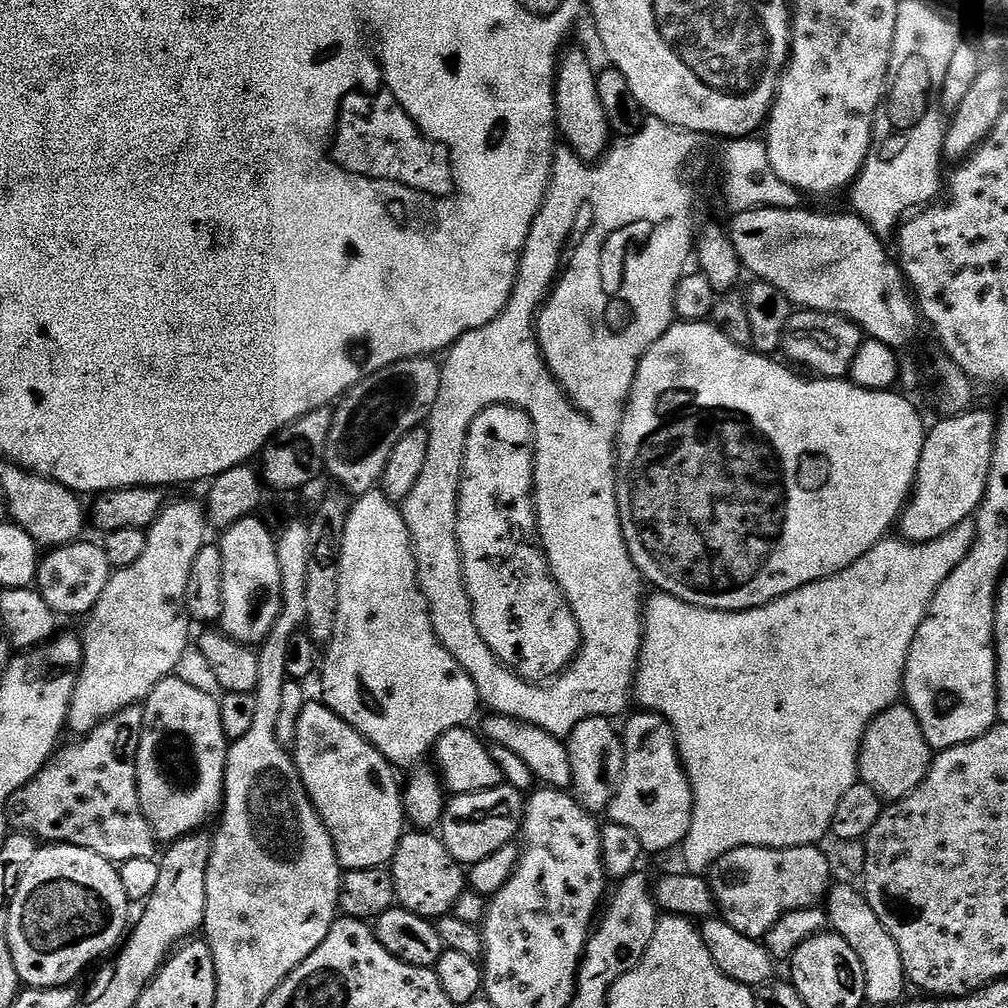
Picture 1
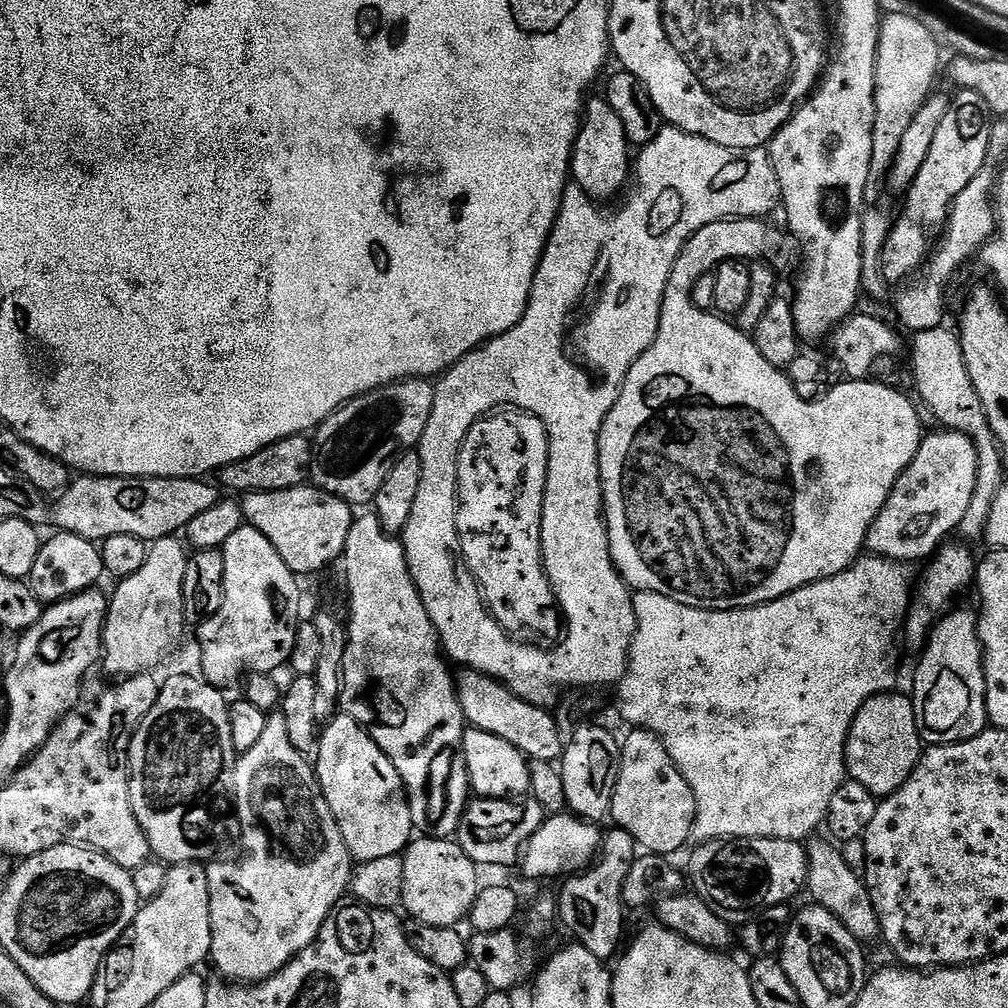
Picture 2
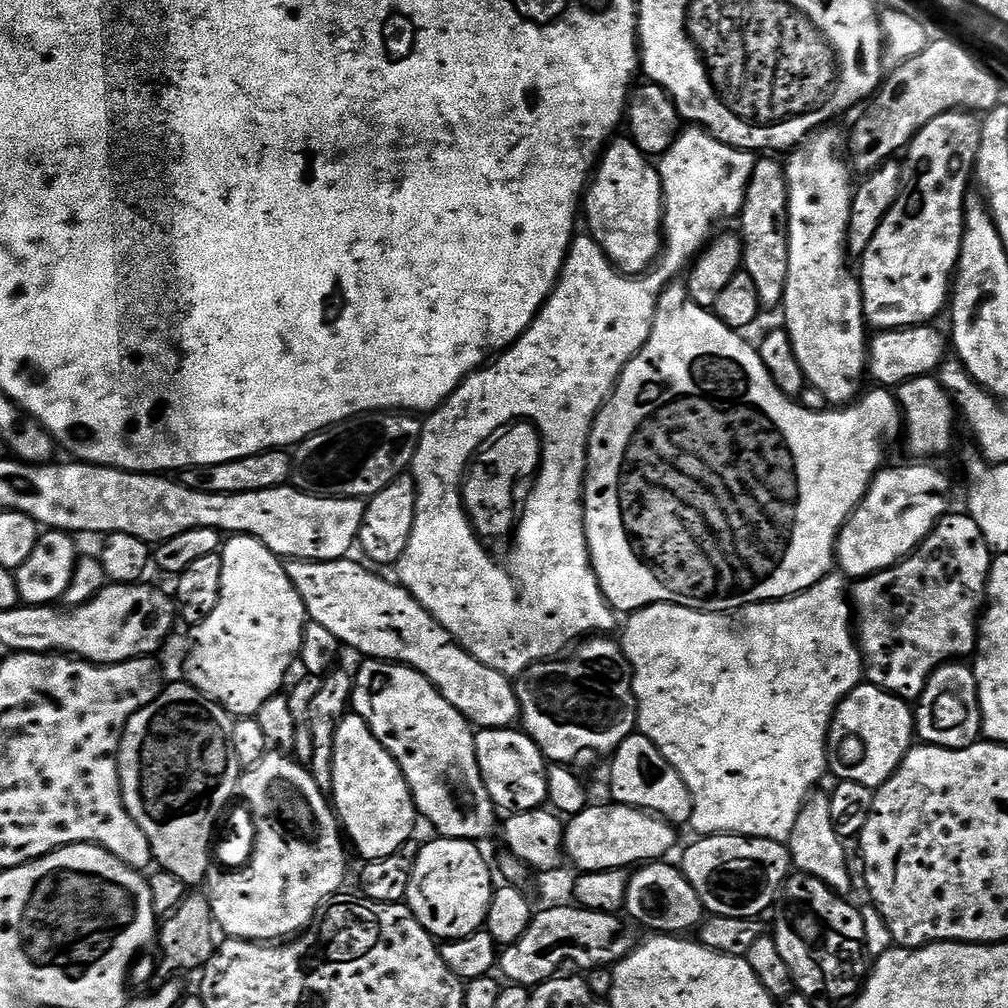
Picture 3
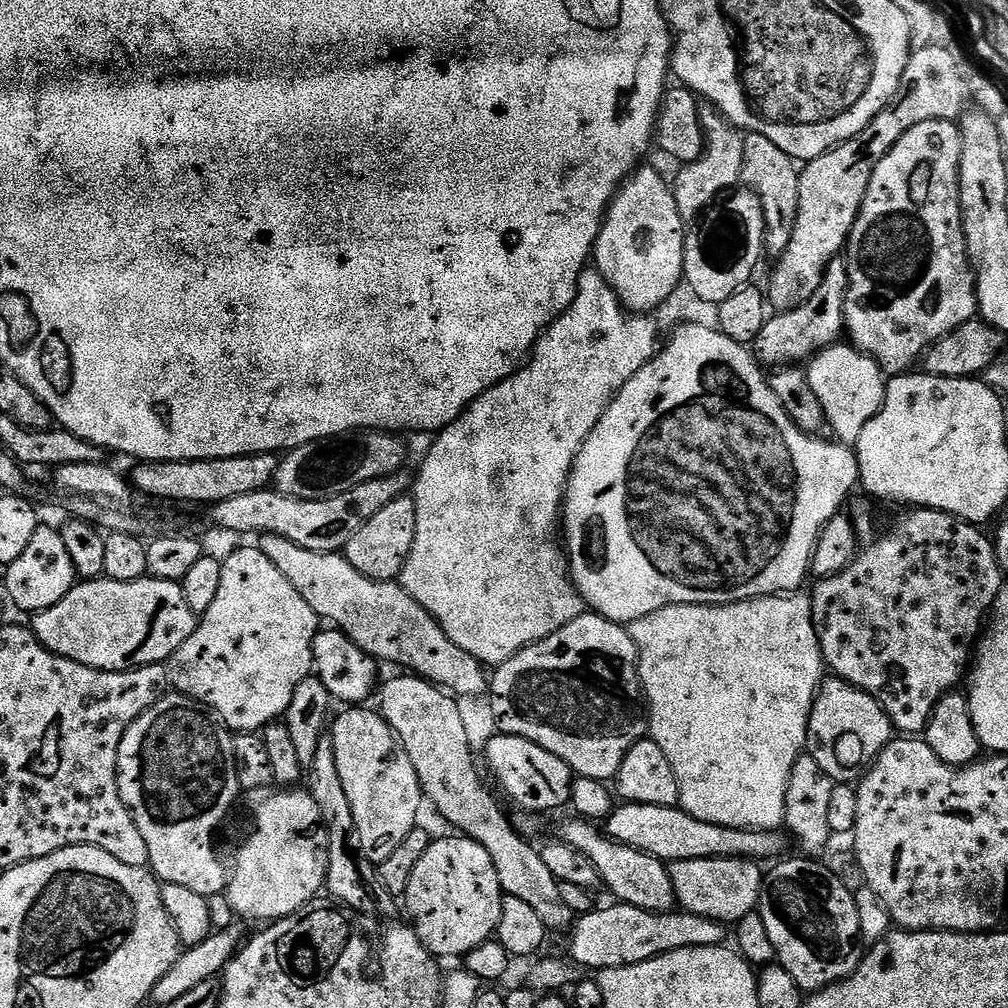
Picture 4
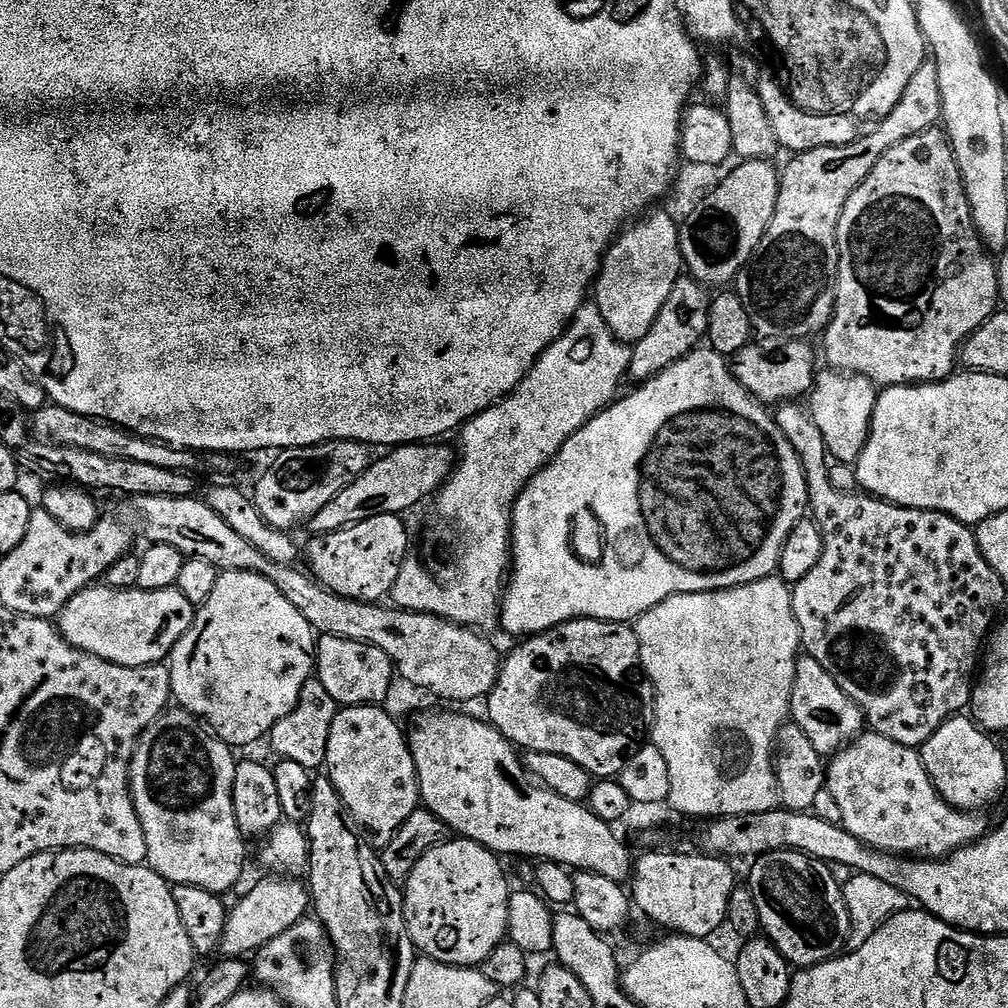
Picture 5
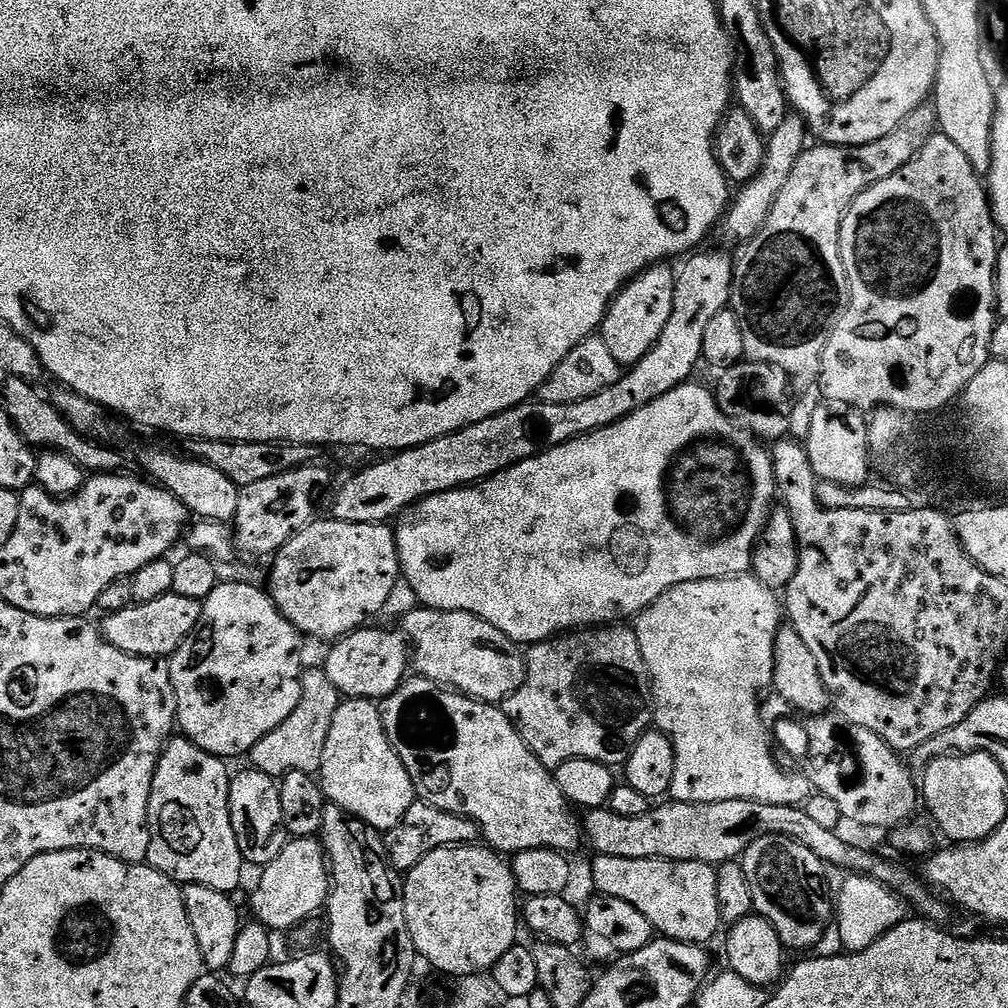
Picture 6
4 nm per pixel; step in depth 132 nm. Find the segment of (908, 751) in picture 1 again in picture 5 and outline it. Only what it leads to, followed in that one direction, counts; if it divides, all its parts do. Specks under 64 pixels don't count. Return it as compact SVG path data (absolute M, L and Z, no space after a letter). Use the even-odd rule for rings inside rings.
M807 654L801 655L800 659L796 661L790 720L791 723L800 727L802 734L806 734L806 738L810 738L810 742L814 742L814 750L818 750L825 758L831 757L851 744L866 728L864 711L844 693L842 686L838 686L838 682L834 682L834 678L830 678L830 674L826 674L826 670L822 670L820 663Z

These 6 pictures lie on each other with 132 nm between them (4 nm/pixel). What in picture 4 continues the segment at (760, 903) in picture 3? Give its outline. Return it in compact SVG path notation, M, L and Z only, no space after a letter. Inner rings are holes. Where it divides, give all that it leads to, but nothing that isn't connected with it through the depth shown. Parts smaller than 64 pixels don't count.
M742 856L674 860L668 873L674 882L676 903L683 911L702 914L702 918L714 918L729 926L757 911L766 875L757 861L745 860Z

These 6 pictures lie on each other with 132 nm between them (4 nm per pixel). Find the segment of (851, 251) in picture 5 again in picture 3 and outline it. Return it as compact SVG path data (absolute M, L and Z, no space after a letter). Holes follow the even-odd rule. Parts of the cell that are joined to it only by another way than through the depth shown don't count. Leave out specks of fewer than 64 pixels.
M967 110L947 112L934 118L912 140L907 149L908 164L904 168L904 187L890 214L882 218L874 242L859 257L858 279L864 299L864 319L873 329L913 328L915 324L935 321L940 311L950 304L956 263L964 237L964 202L969 195L968 179L974 176L982 143L982 124Z

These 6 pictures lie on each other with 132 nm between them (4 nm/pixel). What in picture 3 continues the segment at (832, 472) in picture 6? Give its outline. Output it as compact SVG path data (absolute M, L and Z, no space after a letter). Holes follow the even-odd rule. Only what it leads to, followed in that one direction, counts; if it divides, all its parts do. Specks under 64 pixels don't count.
M825 126L812 133L803 144L797 144L787 156L784 173L788 175L790 270L786 274L782 324L790 334L790 342L794 342L794 358L798 358L798 366L802 366L805 381L811 387L813 384L829 400L829 405L847 406L861 395L864 371L870 368L870 332L864 319L864 299L860 293L857 273L848 269L848 227L854 172L845 159L845 133L840 133L836 126Z

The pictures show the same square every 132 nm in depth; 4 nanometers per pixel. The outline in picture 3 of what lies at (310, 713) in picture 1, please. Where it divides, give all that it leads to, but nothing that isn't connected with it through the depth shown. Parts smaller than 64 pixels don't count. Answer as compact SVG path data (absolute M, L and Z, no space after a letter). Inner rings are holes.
M355 714L345 715L336 726L334 738L334 758L332 759L332 790L330 793L334 811L342 825L345 837L356 847L361 861L390 858L390 854L399 852L406 841L413 839L418 821L416 804L412 800L412 792L408 789L408 780L402 774L398 762L384 749L382 742L374 738L370 726L361 716Z

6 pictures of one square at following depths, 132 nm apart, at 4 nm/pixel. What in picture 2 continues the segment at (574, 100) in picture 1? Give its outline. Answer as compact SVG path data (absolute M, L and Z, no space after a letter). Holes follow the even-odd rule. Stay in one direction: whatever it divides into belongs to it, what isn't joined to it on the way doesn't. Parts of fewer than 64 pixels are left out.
M607 98L589 99L585 103L580 132L572 148L571 179L590 199L597 202L615 201L625 191L630 180L628 151L630 145L626 130L622 130L622 121L618 114L614 114L614 106L610 106Z

